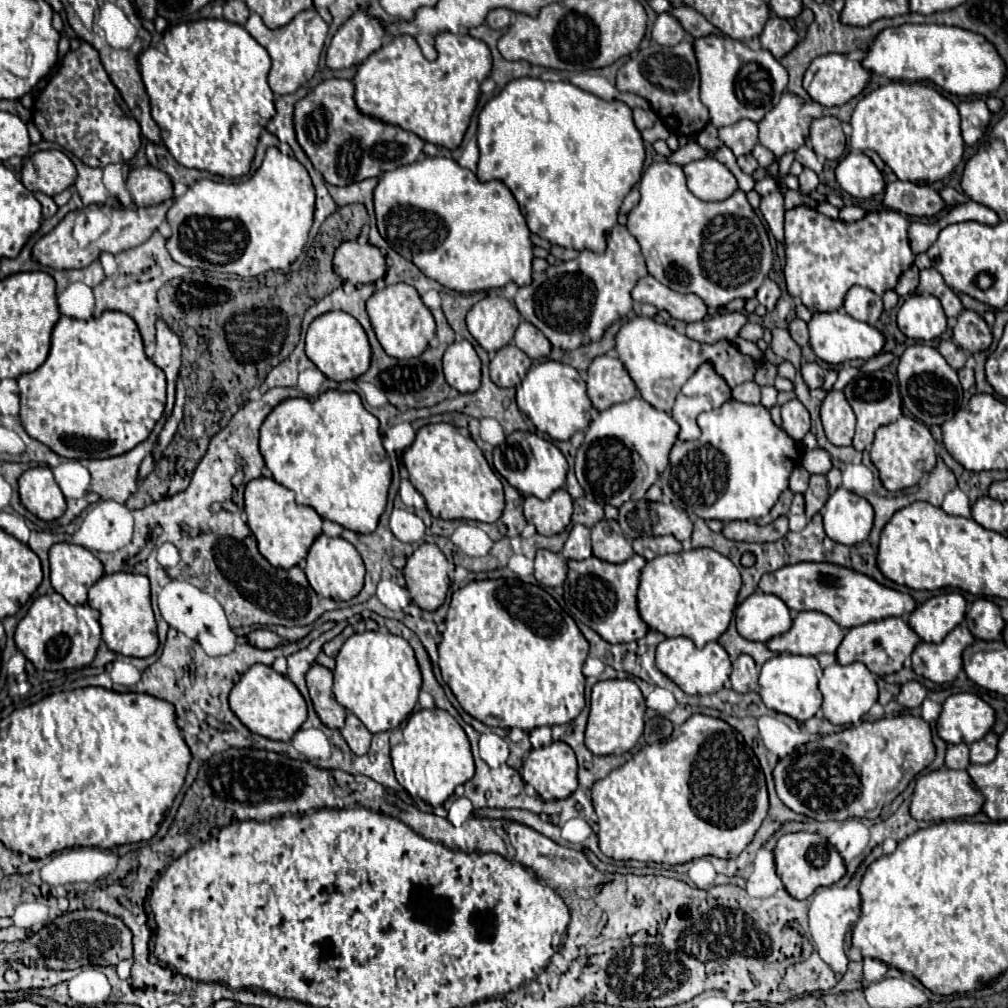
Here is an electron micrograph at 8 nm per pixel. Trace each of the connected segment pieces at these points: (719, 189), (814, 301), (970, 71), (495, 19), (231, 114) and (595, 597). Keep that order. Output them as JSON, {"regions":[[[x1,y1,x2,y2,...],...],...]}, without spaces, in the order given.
{"regions":[[[716,158,694,160,684,166,684,174,690,192,700,200,724,200,738,188,734,174]],[[796,206,792,210,786,210,784,214,784,236,786,236,786,288,792,296,800,298,802,304,810,312,830,312,844,306,846,292,858,284,864,288,870,288,876,294,884,294,886,290,892,290,904,270,908,270,914,262,914,252,910,250,908,236,906,236,908,220,894,210,882,210,882,212,870,212,864,216,864,220,858,222,842,222,842,220,830,220,822,216,818,210,808,206]],[[904,24,884,28,878,32,872,44,868,44,862,66,870,74,884,76,888,80,928,80,940,86,944,92,956,96,990,94,1002,84,1002,72,1006,72,998,52,994,52,994,48,982,40,982,36,942,24]],[[494,8,486,16,486,24,494,30,502,30,510,24,510,18,512,18,512,12,508,8]],[[214,18,168,26,158,46,148,46,138,54,138,66,150,96,152,118,156,120,162,140,176,162,222,178,238,178,250,170,258,136,274,116,274,100,266,80,270,56,242,26]],[[634,554,622,564,604,562,596,556,590,556,588,560,568,560,564,600,572,618,590,626,610,644,640,640,648,632,648,626,640,618,638,606,636,606,638,576,644,564,646,560,642,560,642,556,638,554]]]}

